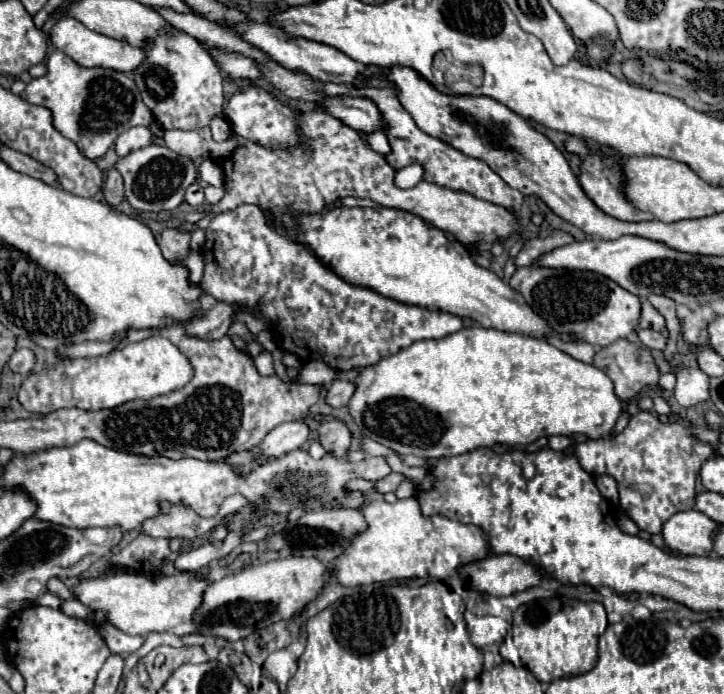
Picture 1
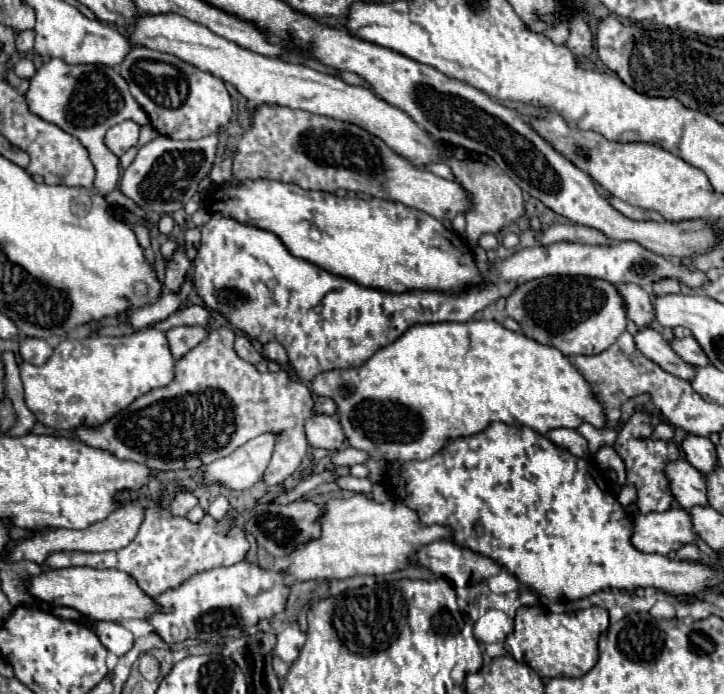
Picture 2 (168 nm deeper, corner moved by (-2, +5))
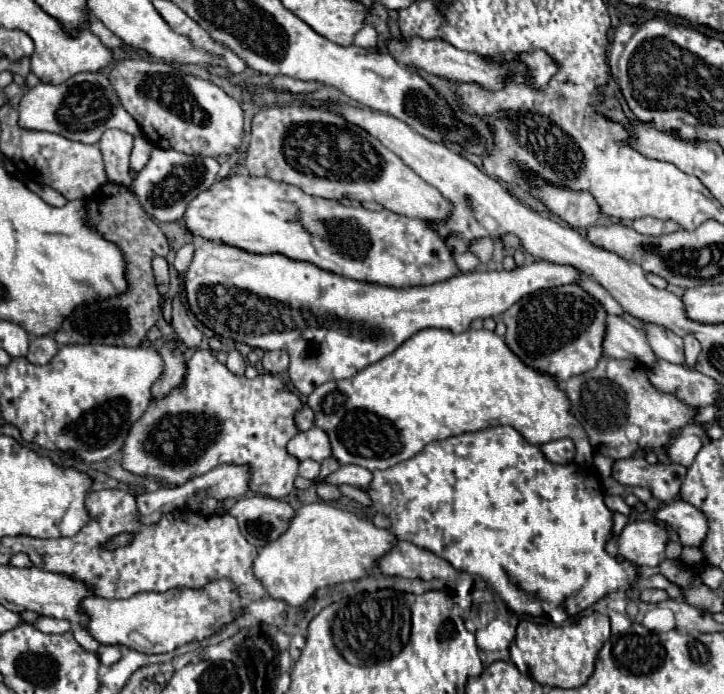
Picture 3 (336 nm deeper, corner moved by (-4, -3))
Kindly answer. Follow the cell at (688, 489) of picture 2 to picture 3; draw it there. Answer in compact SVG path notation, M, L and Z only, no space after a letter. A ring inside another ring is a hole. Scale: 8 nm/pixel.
M644 457L618 459L612 465L612 477L628 487L648 487L658 501L676 501L682 481L686 477L686 467L678 463L646 463Z

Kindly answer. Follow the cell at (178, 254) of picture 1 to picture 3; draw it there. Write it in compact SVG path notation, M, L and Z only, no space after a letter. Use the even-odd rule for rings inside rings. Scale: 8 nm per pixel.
M176 297L172 301L172 327L184 347L200 347L202 333L194 327L190 317L186 315L186 309L184 309L180 297Z

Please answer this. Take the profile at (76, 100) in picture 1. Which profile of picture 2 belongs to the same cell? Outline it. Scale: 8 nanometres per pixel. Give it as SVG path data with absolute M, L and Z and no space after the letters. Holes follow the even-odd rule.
M52 57L30 79L26 99L30 111L74 135L88 149L90 161L96 167L94 187L100 195L108 195L118 181L118 157L108 151L104 143L106 131L126 119L132 119L138 125L150 123L144 109L130 95L126 79L116 69L106 65L68 65L62 59Z

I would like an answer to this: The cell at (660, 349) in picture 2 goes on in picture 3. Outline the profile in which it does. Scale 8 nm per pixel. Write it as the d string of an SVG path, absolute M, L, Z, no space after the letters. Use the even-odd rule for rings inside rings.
M618 315L606 317L606 335L602 351L604 357L632 359L646 367L652 367L652 363L656 363L656 355L652 355L652 349L648 347L644 335L640 335L640 329L632 327Z

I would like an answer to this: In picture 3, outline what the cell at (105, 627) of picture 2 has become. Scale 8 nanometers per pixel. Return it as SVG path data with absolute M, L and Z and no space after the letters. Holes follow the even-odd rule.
M100 647L98 649L98 659L102 665L112 665L120 659L120 649L118 647Z

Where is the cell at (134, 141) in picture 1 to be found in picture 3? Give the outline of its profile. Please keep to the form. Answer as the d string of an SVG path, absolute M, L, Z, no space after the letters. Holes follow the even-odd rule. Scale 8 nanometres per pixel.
M108 129L100 137L100 151L106 163L106 175L112 183L124 183L126 187L132 183L128 157L132 151L132 135L120 129Z

